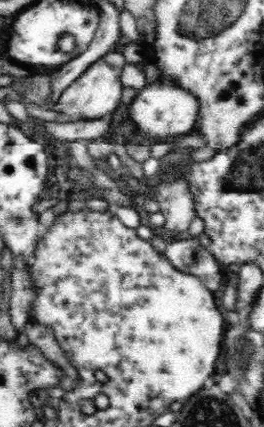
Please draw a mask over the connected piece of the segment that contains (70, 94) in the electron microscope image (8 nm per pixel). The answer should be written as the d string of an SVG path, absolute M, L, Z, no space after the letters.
M109 52L94 64L62 94L60 102L54 106L51 114L64 116L82 116L94 120L110 116L120 104L124 85L122 85L122 72L124 72L125 56L122 53Z

